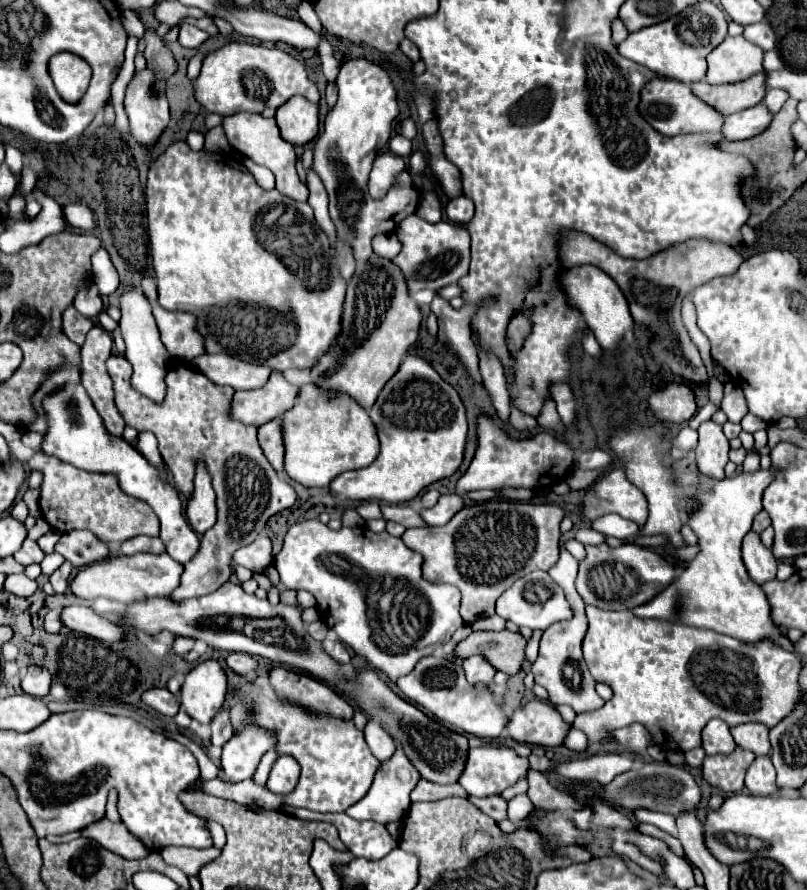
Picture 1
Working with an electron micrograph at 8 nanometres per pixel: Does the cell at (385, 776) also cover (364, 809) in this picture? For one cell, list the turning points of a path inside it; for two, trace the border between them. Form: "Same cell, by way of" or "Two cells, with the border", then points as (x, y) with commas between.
Same cell, by way of (377, 795)

